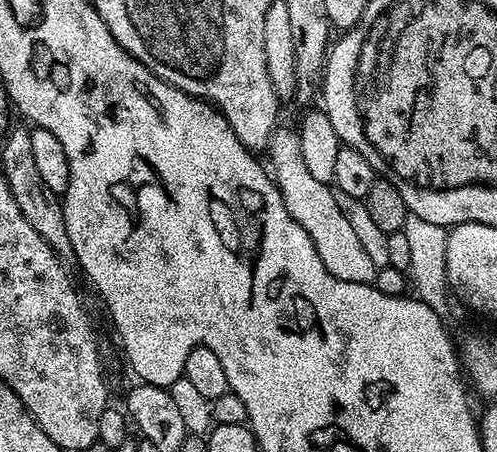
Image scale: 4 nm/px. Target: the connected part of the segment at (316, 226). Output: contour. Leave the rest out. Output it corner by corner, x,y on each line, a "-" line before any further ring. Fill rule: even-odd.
276,127
271,136
269,168
278,183
279,193
283,196
289,214
303,227
305,234
313,238
313,246
317,246
317,254
321,254
321,262
325,262
325,270
329,270
329,274
345,282
372,283
377,271
375,263
370,260
369,254
365,254
349,218
345,218
341,206
337,206
332,185
317,182
317,178
309,174
309,169
305,167
305,158
301,158
298,131
283,127

